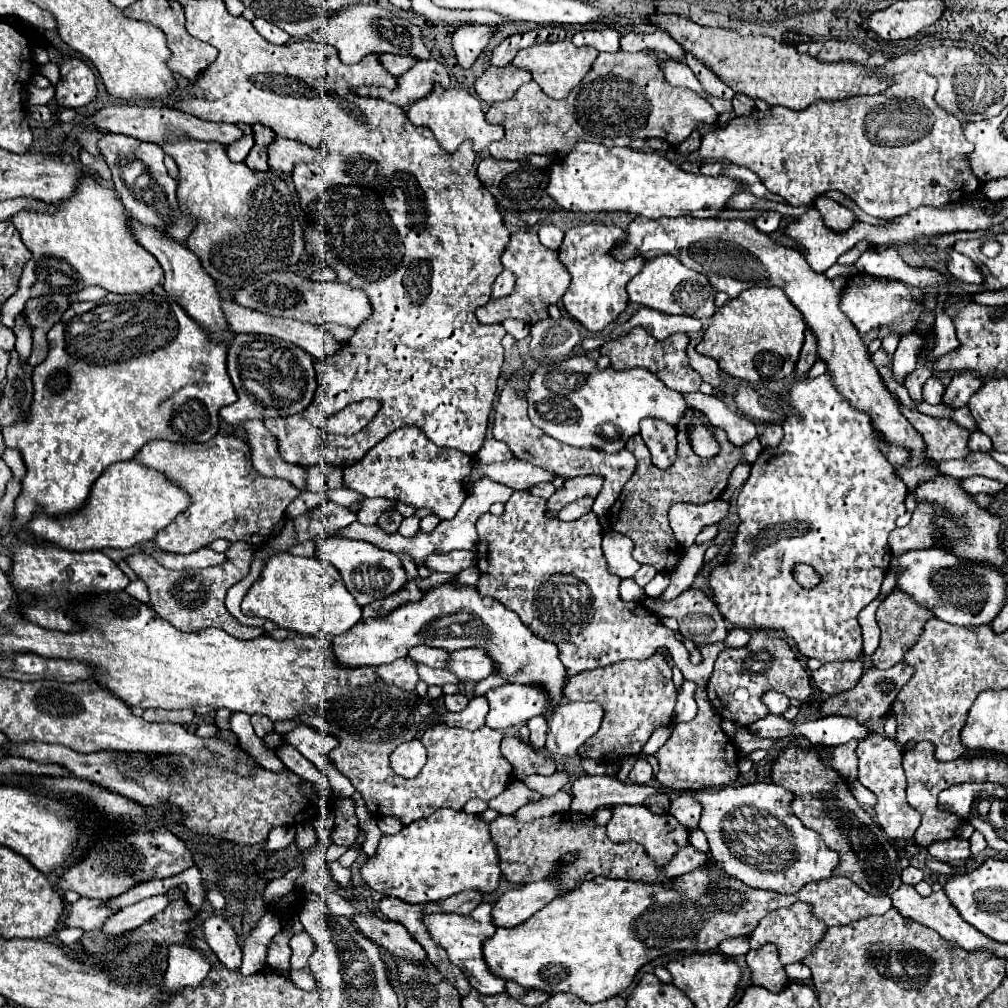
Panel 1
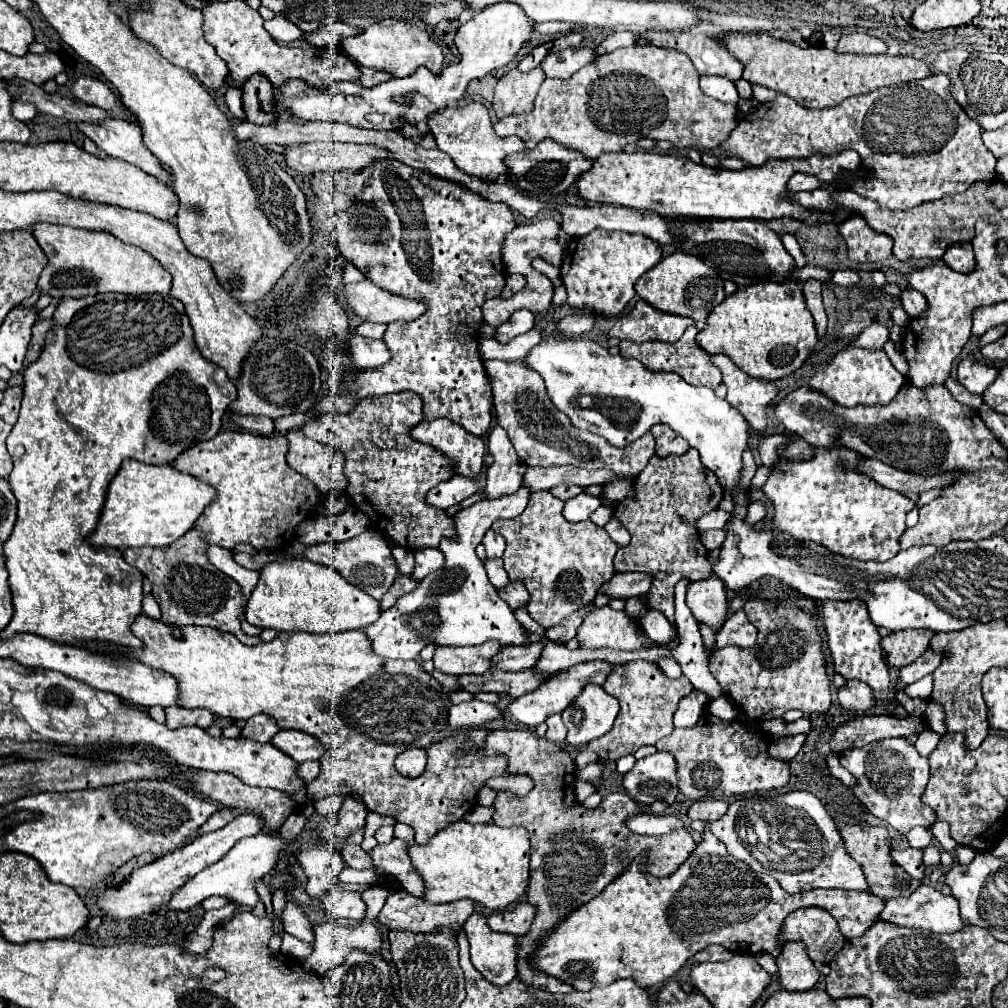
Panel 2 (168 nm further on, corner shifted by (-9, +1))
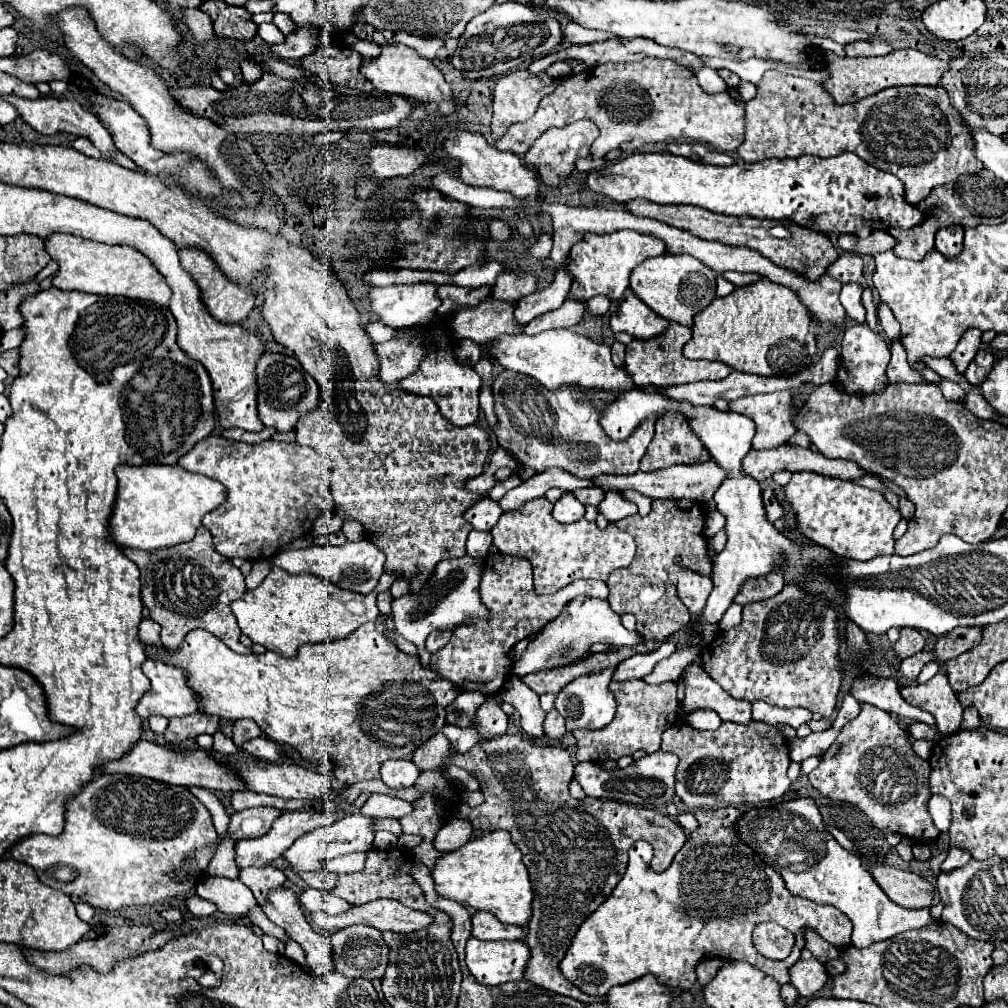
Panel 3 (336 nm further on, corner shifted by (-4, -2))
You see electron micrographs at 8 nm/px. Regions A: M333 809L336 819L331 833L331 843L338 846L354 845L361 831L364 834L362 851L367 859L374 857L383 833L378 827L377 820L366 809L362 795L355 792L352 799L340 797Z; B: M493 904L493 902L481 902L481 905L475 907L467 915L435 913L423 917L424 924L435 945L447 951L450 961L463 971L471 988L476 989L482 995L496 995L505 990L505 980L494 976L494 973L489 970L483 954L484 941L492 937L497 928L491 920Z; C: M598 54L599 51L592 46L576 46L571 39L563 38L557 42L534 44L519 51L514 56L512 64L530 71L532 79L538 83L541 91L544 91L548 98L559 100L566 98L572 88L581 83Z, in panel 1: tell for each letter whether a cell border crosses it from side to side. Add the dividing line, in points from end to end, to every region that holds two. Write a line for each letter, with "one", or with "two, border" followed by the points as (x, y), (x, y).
A: two, border (352, 799), (355, 817), (360, 830)
B: one
C: one

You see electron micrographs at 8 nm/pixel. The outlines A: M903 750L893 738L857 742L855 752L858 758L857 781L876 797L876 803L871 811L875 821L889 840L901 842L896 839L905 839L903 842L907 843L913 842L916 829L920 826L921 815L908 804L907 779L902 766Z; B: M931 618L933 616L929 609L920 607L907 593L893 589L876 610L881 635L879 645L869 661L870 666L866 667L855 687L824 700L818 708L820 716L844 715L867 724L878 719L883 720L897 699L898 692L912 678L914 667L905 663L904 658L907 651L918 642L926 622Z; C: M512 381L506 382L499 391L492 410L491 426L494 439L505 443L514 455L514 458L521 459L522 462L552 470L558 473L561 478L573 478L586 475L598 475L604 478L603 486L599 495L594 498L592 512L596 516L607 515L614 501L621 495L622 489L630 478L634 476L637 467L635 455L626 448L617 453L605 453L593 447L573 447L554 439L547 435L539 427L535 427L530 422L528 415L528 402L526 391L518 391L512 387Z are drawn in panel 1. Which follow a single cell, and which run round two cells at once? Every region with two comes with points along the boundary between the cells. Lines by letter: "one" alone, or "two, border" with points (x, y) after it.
A: one
B: two, border (903, 662), (898, 662), (888, 668), (878, 668), (872, 664), (870, 665)
C: one

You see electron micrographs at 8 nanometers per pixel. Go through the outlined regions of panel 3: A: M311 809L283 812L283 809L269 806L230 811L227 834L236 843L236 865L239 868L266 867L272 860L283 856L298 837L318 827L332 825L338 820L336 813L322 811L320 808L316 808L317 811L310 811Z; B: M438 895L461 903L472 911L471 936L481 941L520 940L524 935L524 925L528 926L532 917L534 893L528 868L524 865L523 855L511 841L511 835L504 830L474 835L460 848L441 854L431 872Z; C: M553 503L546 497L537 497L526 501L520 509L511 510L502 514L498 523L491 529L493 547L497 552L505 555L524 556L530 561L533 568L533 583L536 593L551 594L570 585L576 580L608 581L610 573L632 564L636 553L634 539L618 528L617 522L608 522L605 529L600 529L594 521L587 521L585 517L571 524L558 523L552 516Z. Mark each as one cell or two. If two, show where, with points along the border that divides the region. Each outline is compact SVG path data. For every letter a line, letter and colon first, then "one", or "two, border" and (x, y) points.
A: two, border (282, 811), (271, 823), (270, 828), (261, 836), (242, 838), (235, 842)
B: two, border (472, 911), (487, 910), (502, 922), (517, 924), (521, 927)
C: one

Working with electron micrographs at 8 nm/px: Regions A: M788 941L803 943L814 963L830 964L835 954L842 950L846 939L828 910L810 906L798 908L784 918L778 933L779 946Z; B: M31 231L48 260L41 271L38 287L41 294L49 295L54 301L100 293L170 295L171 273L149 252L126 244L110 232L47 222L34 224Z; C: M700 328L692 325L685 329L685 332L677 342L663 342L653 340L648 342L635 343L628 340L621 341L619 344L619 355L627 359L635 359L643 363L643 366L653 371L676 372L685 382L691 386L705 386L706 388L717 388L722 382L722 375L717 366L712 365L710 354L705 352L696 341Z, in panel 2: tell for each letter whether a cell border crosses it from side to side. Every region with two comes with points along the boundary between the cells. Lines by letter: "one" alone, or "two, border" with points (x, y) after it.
A: one
B: one
C: one

